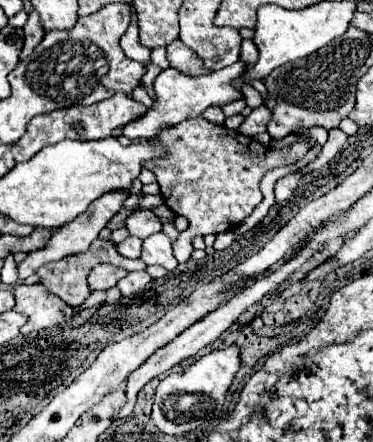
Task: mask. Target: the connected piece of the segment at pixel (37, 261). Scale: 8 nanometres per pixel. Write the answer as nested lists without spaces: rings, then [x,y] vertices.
[[[105,194],[103,198],[97,198],[91,204],[91,210],[87,210],[87,214],[79,214],[79,218],[75,218],[75,222],[69,222],[67,226],[61,226],[59,230],[55,230],[55,234],[51,236],[51,240],[41,250],[29,252],[27,258],[21,264],[17,264],[17,276],[21,280],[25,280],[31,274],[35,274],[43,264],[59,262],[61,258],[67,258],[71,254],[81,254],[81,252],[89,250],[91,242],[99,236],[99,232],[105,228],[105,224],[121,210],[121,204],[123,204],[123,198],[119,198],[119,194]]]

